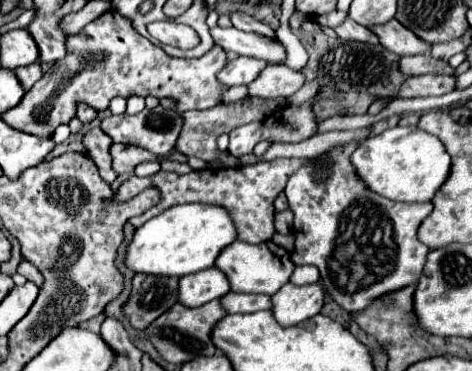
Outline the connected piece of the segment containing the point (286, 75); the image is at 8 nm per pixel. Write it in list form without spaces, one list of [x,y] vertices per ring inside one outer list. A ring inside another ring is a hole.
[[[284,63],[268,65],[266,71],[262,71],[262,75],[258,75],[258,79],[254,79],[248,85],[250,87],[248,95],[260,95],[268,99],[290,97],[304,85],[304,81],[306,77],[302,71],[294,71]]]

